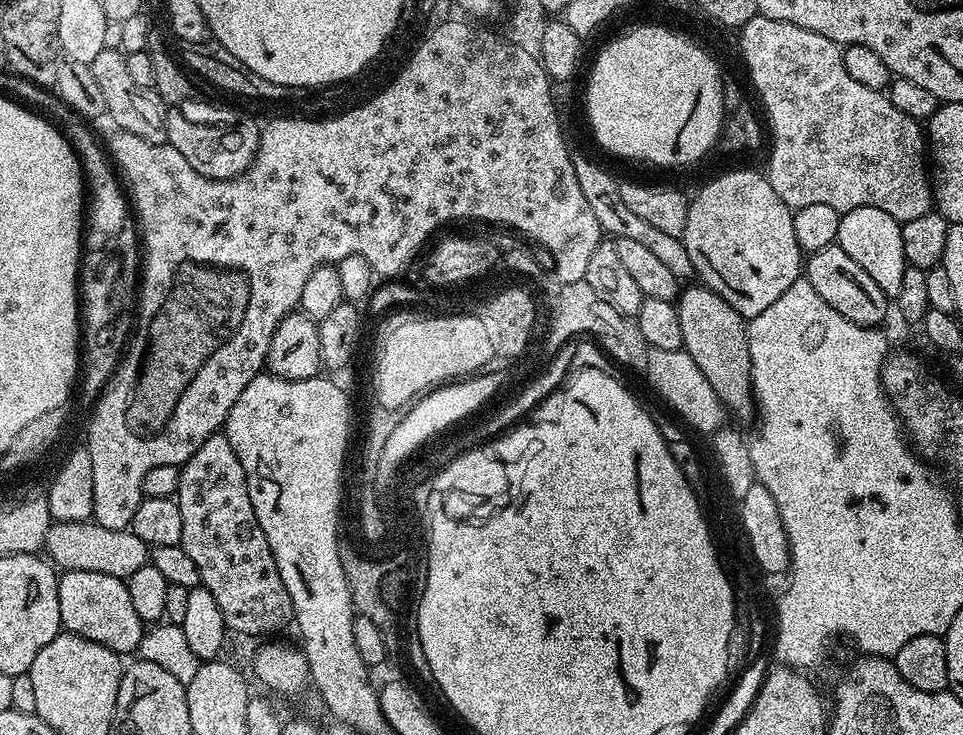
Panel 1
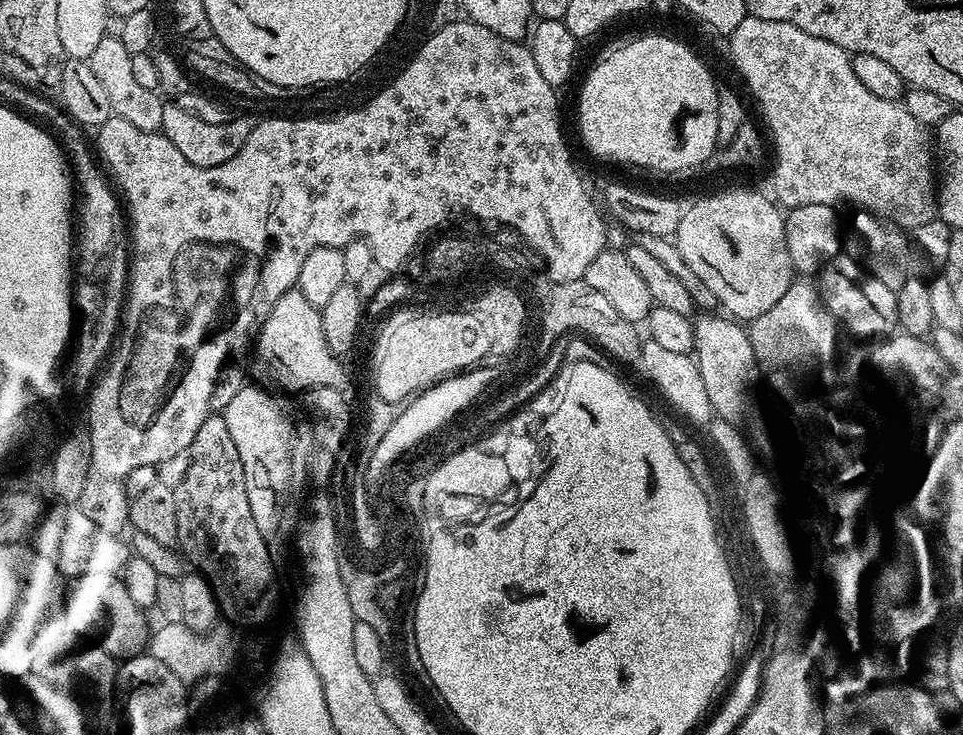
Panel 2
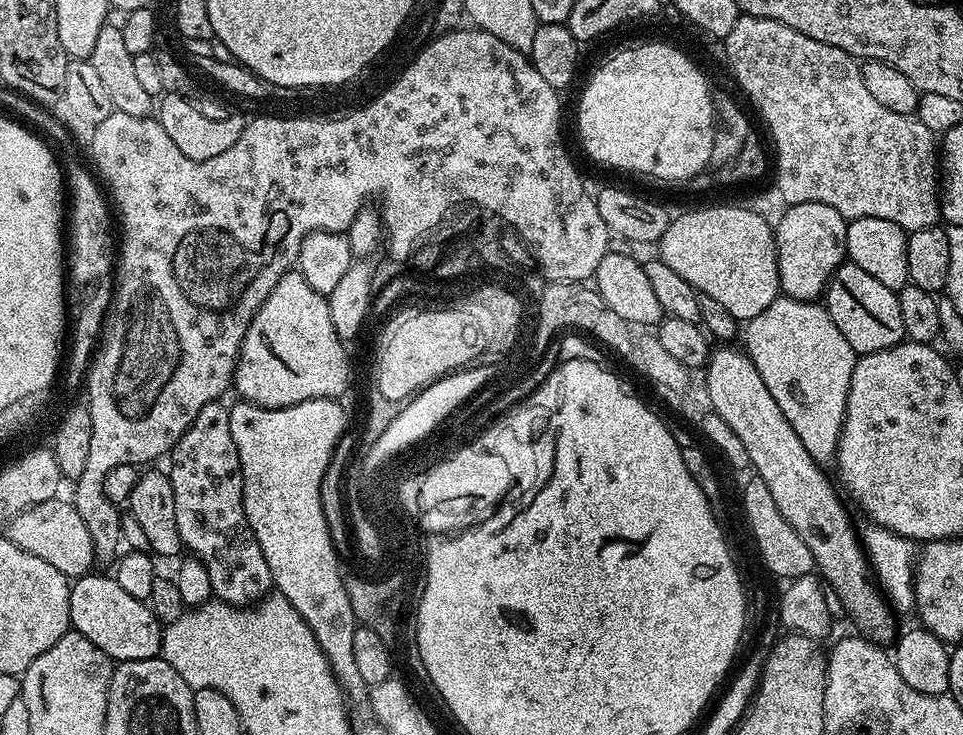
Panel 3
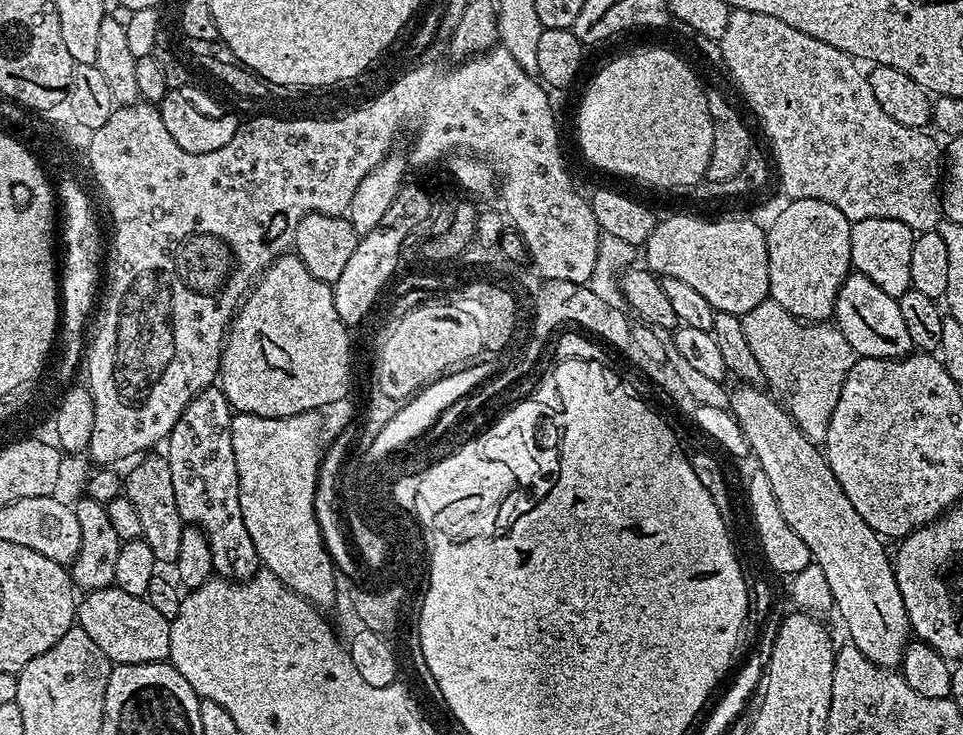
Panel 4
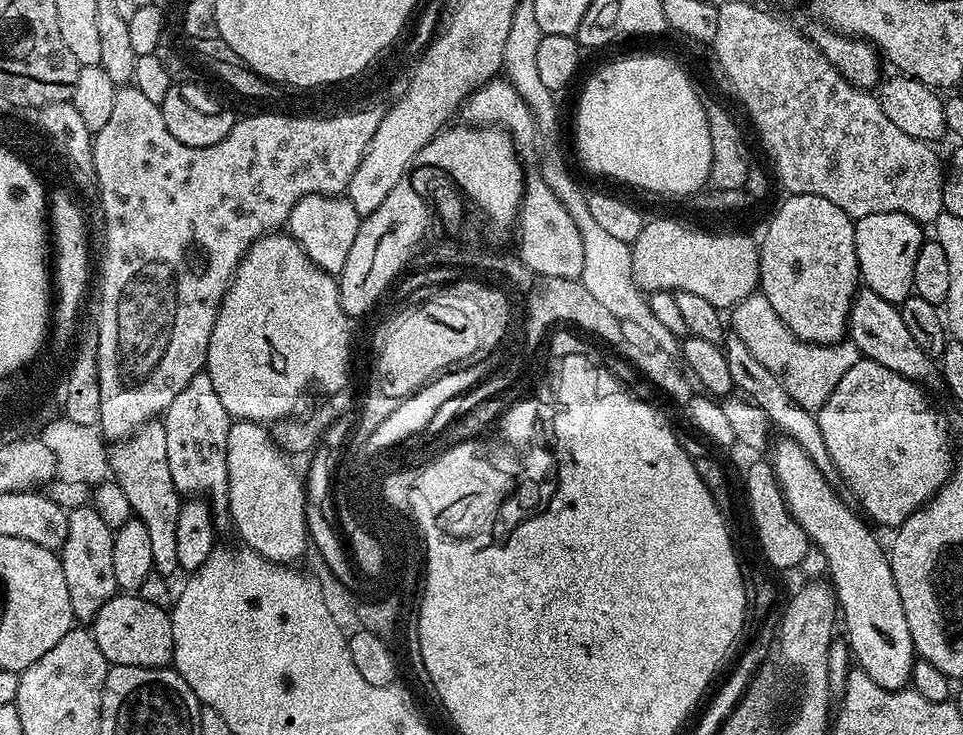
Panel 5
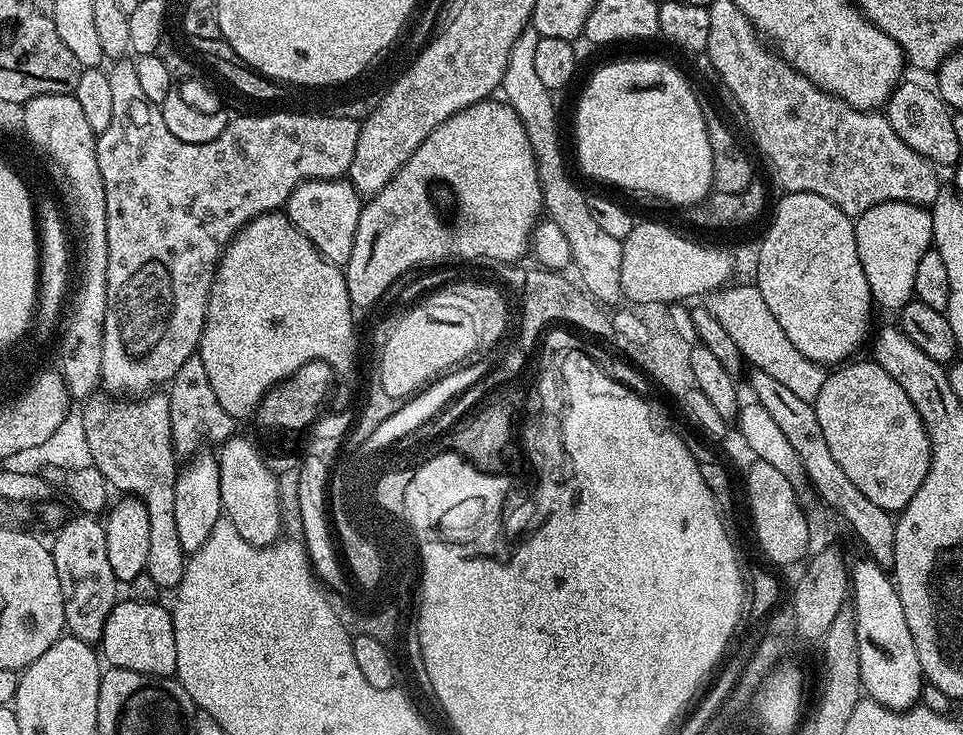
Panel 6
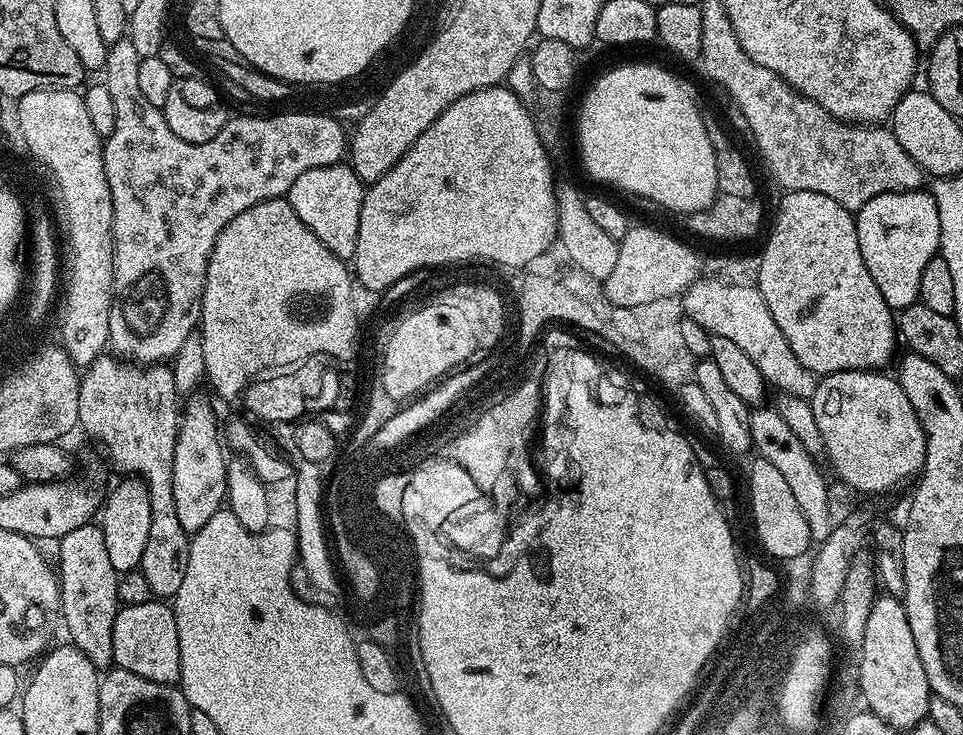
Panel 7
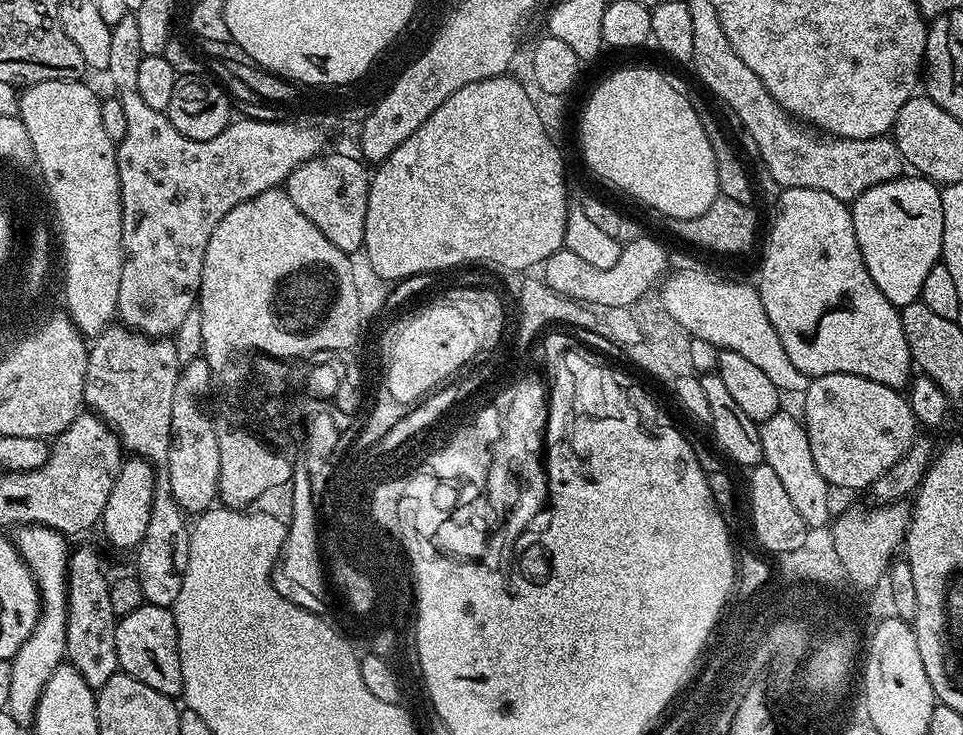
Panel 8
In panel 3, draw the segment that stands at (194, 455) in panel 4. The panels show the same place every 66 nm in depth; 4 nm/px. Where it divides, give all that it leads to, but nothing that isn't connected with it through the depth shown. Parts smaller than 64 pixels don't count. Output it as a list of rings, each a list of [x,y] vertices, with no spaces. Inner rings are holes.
[[[212,401],[198,412],[194,422],[172,448],[172,464],[168,466],[167,473],[174,491],[174,514],[183,547],[202,561],[215,597],[233,607],[243,607],[263,599],[271,591],[273,582],[262,548],[258,546],[253,530],[244,516],[241,462],[234,445],[233,434],[230,433],[229,407],[223,404],[221,401]]]

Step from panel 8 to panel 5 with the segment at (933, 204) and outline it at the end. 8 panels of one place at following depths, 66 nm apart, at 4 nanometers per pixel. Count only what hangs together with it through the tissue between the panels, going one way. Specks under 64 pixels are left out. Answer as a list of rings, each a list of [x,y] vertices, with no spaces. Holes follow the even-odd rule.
[[[904,212],[866,214],[866,218],[855,221],[855,226],[854,250],[863,287],[898,306],[906,297],[913,295],[914,258],[918,258],[918,250],[924,245],[925,229]]]

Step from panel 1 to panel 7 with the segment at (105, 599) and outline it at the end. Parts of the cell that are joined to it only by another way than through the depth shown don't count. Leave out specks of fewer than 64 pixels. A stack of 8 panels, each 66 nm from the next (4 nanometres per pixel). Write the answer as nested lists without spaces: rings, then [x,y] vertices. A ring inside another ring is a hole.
[[[153,598],[141,604],[125,604],[114,618],[114,658],[113,665],[122,670],[130,670],[130,674],[138,674],[138,678],[150,678],[150,682],[163,684],[180,683],[180,651],[178,650],[178,626],[176,613],[167,603]]]

